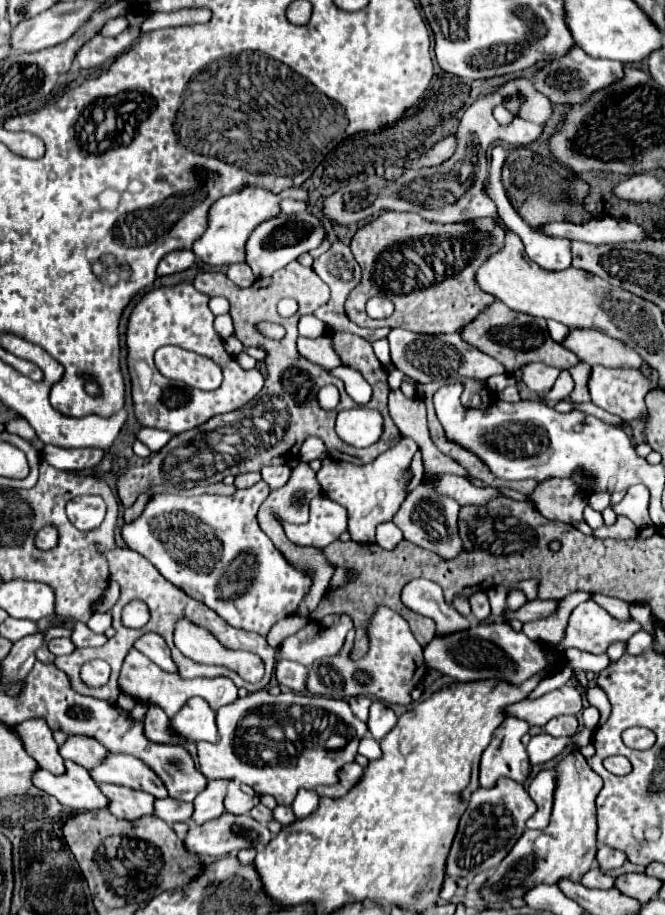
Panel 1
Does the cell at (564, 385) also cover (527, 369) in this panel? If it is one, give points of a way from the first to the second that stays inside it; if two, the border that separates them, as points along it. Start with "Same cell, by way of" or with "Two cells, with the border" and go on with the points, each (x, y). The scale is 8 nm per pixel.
Two cells, with the border (542, 396), (545, 395), (545, 393), (548, 393), (554, 387), (554, 384), (556, 383), (556, 380), (558, 379), (558, 376), (560, 375), (561, 371)

